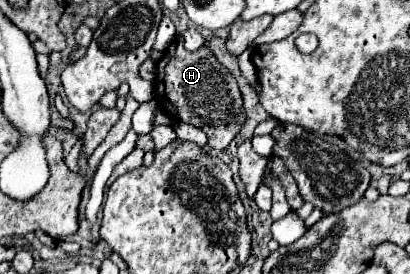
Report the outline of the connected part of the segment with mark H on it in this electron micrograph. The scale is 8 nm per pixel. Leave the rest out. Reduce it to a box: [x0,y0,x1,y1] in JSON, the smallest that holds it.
[155,36,245,150]

